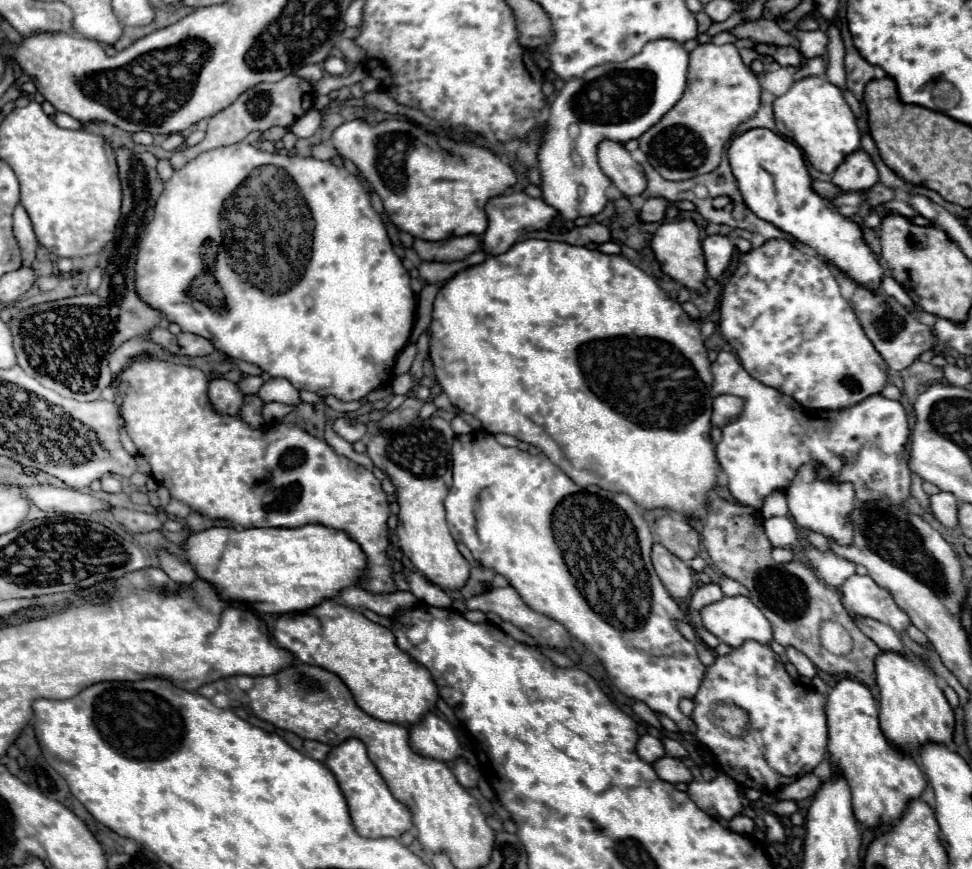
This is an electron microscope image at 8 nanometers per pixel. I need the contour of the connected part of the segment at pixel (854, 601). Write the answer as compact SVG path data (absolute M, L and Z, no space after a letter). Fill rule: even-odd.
M852 576L842 586L842 598L844 608L850 612L850 616L870 616L876 618L888 626L892 626L896 632L906 630L910 626L910 618L906 612L902 612L892 596L880 588L870 576Z

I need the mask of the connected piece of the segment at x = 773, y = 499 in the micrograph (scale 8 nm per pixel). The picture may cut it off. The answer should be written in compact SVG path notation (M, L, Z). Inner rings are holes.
M784 490L772 492L762 506L762 516L764 518L774 518L774 516L786 516L788 514L788 505Z

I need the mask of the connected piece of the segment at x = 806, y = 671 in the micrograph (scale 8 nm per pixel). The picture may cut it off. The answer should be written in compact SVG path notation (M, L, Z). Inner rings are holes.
M788 646L784 654L786 654L786 658L796 666L796 670L798 670L802 676L806 676L806 678L814 678L814 676L816 676L816 666L814 666L814 664L808 660L808 656L804 656L800 650Z

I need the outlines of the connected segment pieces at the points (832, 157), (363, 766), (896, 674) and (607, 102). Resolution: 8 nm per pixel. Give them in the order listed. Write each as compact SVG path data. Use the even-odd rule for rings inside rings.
M820 76L796 80L784 96L776 98L774 116L778 134L798 144L808 156L810 164L820 172L832 174L848 154L860 148L860 130L854 112L846 104L840 88Z
M350 738L350 740L334 746L326 758L326 766L338 778L340 790L346 796L346 802L350 808L354 828L360 836L366 836L366 838L382 838L382 836L400 838L406 830L410 830L414 826L408 806L392 796L384 778L378 774L378 770L370 762L370 758L366 754L366 746L358 738Z
M880 652L876 656L876 684L880 688L880 726L894 746L914 752L926 742L948 744L952 740L954 712L926 660L900 656L900 652Z
M668 38L648 42L640 54L628 58L620 64L604 64L588 70L582 78L574 78L566 82L566 86L558 92L554 102L550 104L550 120L544 130L544 142L538 152L538 162L542 170L542 198L546 204L556 208L564 220L588 218L596 216L604 210L608 198L606 188L612 184L608 176L598 166L596 148L602 140L618 140L626 142L632 138L640 138L652 124L656 124L684 94L688 74L688 52L684 44Z

